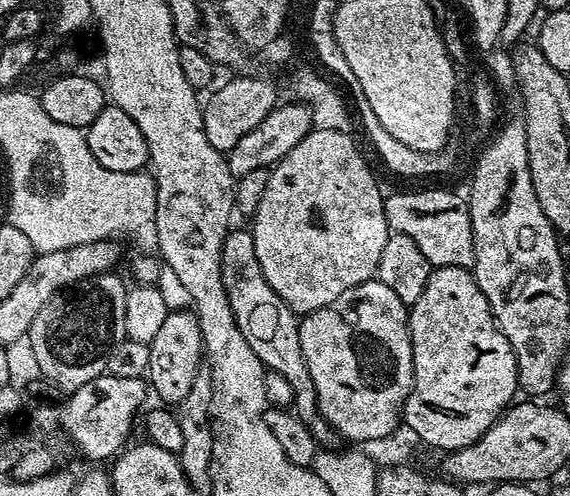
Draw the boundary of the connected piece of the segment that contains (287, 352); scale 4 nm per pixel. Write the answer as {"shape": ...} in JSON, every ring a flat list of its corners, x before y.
{"shape":[[230,230,225,235,221,273,223,290,227,290,227,302,231,302,231,314,235,314,239,334,243,334,243,338,247,338,247,346,255,350,255,358,259,358,259,362,263,362,268,371,281,375,289,383,293,395,292,411,305,423,307,430,311,430,318,445,336,445,333,443,338,443,337,431,326,422,319,410,315,382,311,382,311,370,307,370,303,346,299,346,298,317,289,309,287,302,283,302,283,298,279,298,279,294,271,290,267,278,263,278,259,258,255,258,255,238,252,231]]}

